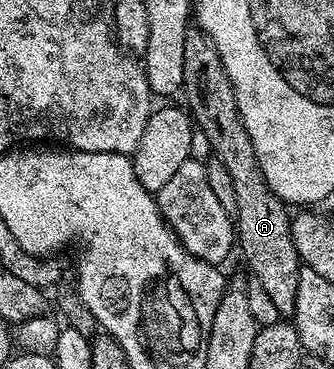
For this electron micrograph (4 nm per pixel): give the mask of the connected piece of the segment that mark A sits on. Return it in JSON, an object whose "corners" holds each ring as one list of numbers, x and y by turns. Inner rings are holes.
{"corners":[[194,25,187,29,184,41,182,91,186,95,185,106,197,130,202,131,210,142,213,158,228,165,232,186,236,189,236,213,232,217,236,224,236,243,239,248,242,246,242,255,250,266,249,274,260,281,260,285,264,285,279,316,293,316,296,285,304,264,290,236,291,212,286,212,289,211,287,204,276,198,264,181,262,167,256,161,256,149,252,149,252,137,248,137,248,129,244,129,244,121,236,105,234,86,232,81,228,81,228,73,224,73,220,53,216,53,209,37]]}

